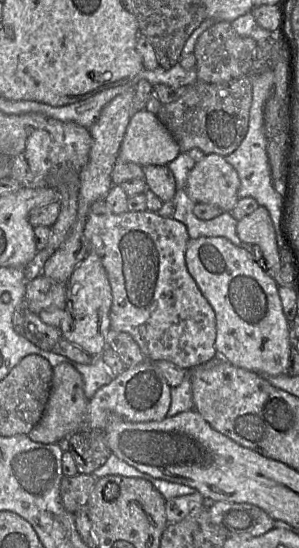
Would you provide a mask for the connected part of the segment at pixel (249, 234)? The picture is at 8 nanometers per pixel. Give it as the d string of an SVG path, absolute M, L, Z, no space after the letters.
M263 206L237 221L236 232L244 243L256 246L262 256L264 266L272 271L280 269L279 248L272 220Z

